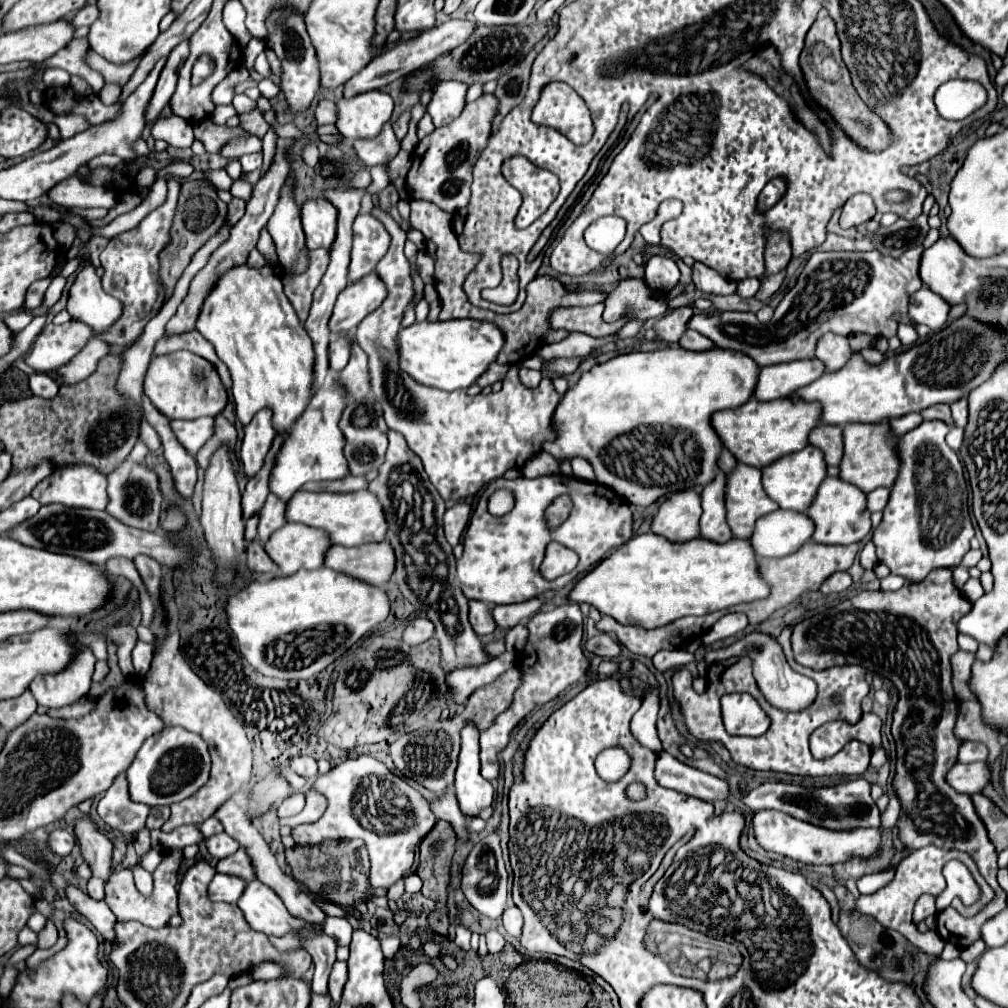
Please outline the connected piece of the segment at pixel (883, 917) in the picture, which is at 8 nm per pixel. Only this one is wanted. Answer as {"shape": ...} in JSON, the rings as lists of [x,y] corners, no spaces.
{"shape":[[[930,847],[912,851],[912,853],[896,867],[896,875],[894,875],[894,879],[892,879],[886,887],[882,887],[880,891],[876,891],[874,895],[858,897],[858,899],[856,899],[856,911],[862,911],[864,915],[874,917],[878,923],[884,923],[884,927],[908,927],[908,923],[912,923],[912,909],[914,909],[918,897],[924,895],[924,893],[930,893],[930,895],[938,897],[938,895],[944,891],[942,867],[944,867],[946,861],[950,861],[950,859],[962,861],[962,863],[970,869],[972,877],[976,879],[976,883],[978,883],[980,889],[982,889],[982,897],[978,899],[978,903],[966,907],[960,899],[955,898],[951,906],[964,916],[976,915],[978,911],[982,911],[982,907],[986,907],[986,905],[994,899],[994,891],[992,891],[992,887],[982,879],[980,871],[978,871],[978,867],[976,867],[976,863],[974,863],[974,859],[972,859],[970,855],[966,855],[966,853],[962,853],[962,851],[944,851],[944,849],[930,849]]]}

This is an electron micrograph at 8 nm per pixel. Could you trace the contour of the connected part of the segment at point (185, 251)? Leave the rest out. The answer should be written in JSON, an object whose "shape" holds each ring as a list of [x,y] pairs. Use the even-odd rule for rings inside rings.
{"shape":[[[190,179],[182,183],[178,207],[174,213],[172,229],[170,229],[170,243],[160,253],[160,281],[164,285],[164,299],[168,301],[174,293],[174,285],[178,283],[182,271],[188,267],[192,255],[220,231],[226,221],[226,203],[220,201],[218,189],[208,179]]]}

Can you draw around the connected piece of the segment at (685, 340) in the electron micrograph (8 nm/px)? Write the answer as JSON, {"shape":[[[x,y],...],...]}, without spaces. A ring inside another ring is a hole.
{"shape":[[[686,331],[682,335],[682,339],[678,341],[678,345],[682,349],[690,349],[690,351],[706,351],[706,349],[712,349],[714,347],[714,343],[708,337],[700,335],[698,331]]]}

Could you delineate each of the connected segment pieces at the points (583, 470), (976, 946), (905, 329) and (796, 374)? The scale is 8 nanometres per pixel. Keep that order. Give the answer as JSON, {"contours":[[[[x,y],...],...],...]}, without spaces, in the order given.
{"contours":[[[[574,457],[570,463],[572,463],[574,477],[584,479],[584,481],[594,481],[594,469],[590,467],[590,463],[588,463],[586,459],[578,459],[578,457]]],[[[978,939],[978,941],[974,941],[970,947],[966,947],[966,949],[962,951],[960,959],[964,959],[966,963],[972,963],[974,959],[978,959],[978,957],[982,955],[984,949],[986,949],[986,943],[982,943],[982,939]]],[[[902,323],[898,325],[898,333],[896,333],[896,335],[898,335],[898,339],[902,341],[902,345],[908,345],[908,347],[918,339],[916,329],[914,329],[912,325],[902,325]]],[[[816,357],[762,367],[754,397],[762,401],[792,397],[800,387],[810,385],[814,379],[822,377],[824,373],[826,367],[822,367],[822,361]]]]}

